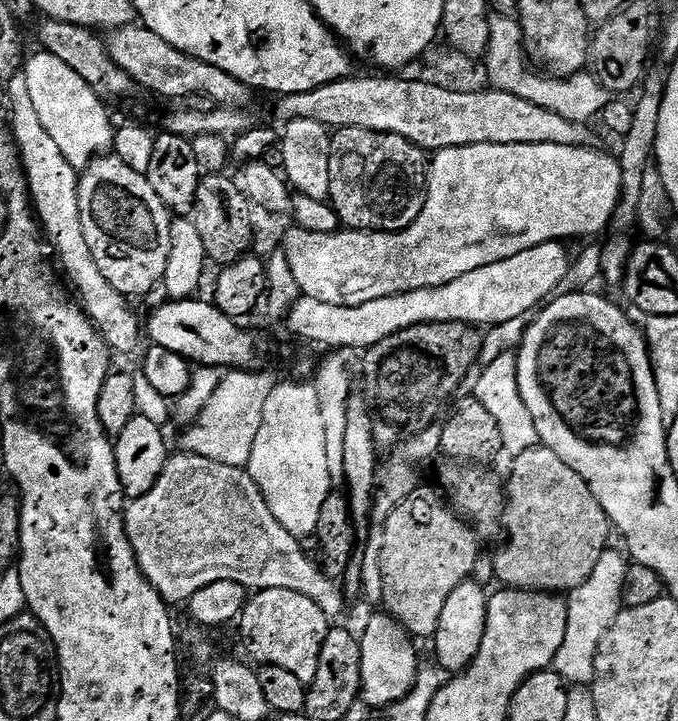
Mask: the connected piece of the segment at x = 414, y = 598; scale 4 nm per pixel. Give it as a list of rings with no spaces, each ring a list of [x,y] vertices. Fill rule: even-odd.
[[[419,486],[390,514],[385,524],[380,556],[383,607],[388,607],[385,608],[387,615],[393,616],[414,638],[435,637],[438,618],[442,618],[442,610],[446,607],[446,598],[450,598],[450,594],[454,594],[454,590],[458,590],[458,586],[473,575],[472,571],[480,560],[481,541],[472,525],[457,515],[447,499],[433,488]]]

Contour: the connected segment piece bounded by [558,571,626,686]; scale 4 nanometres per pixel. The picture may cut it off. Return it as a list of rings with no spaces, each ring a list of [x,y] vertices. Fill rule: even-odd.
[[[593,571],[582,586],[578,586],[567,597],[568,601],[568,629],[562,656],[568,660],[573,660],[576,664],[559,665],[558,671],[565,681],[572,686],[588,686],[596,677],[596,651],[602,642],[604,635],[610,630],[614,618],[625,607],[625,597],[622,595],[622,589],[616,585],[616,580],[612,576],[600,576],[596,580],[598,573]]]

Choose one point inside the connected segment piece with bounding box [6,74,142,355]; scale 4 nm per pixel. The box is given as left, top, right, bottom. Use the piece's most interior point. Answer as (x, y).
(54, 186)

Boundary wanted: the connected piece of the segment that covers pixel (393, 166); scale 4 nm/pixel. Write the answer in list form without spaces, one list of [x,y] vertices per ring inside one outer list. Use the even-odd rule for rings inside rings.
[[[338,128],[331,133],[330,190],[328,200],[337,212],[341,225],[354,232],[400,232],[422,214],[428,197],[430,156],[425,149],[411,144],[398,134],[360,128]]]

